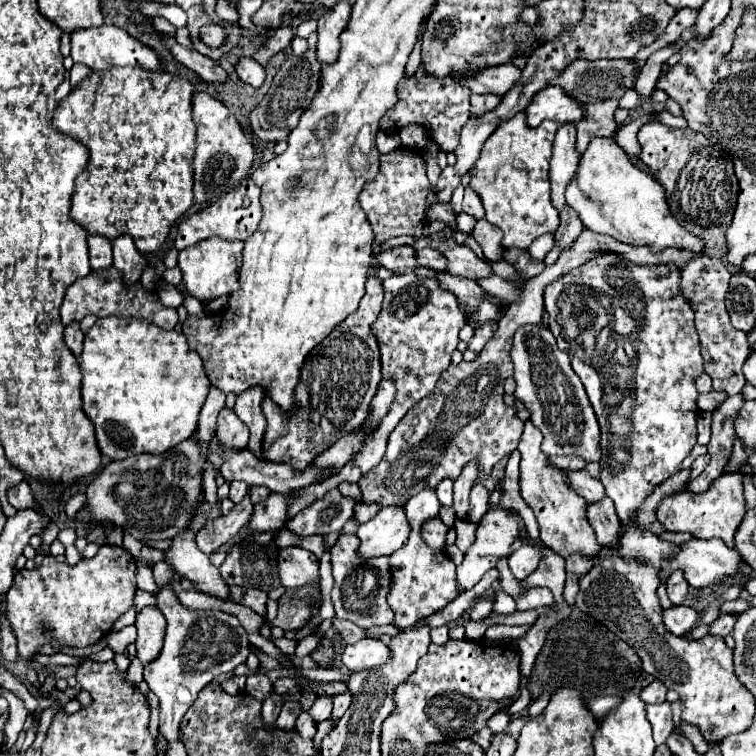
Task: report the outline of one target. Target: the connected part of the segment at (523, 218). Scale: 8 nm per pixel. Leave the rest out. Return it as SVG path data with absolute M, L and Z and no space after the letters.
M516 113L512 119L502 121L502 125L498 125L498 129L488 137L476 165L470 169L470 187L480 195L486 219L504 233L504 247L514 245L528 249L536 237L554 233L560 225L558 209L554 209L550 201L548 181L556 129L558 123L554 121L542 121L542 125L532 129L526 123L526 113Z

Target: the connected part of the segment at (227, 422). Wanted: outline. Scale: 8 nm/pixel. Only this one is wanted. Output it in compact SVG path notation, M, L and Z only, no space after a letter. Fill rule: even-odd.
M224 407L222 413L218 415L218 439L226 445L226 447L234 447L234 449L244 449L248 445L248 437L250 431L246 429L246 425L242 425L242 421L238 421L238 415Z

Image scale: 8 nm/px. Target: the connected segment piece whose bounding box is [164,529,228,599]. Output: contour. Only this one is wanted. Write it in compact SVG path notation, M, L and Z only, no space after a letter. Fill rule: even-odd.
M190 529L172 539L172 547L166 551L164 559L178 571L180 577L194 581L200 593L222 599L228 597L228 585L210 563L210 557L196 547L194 533Z

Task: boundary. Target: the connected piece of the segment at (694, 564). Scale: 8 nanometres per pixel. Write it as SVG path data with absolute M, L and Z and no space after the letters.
M692 539L692 541L688 541L688 543L682 543L680 547L682 547L680 553L678 553L672 561L664 561L664 563L662 563L662 573L660 573L660 577L668 577L674 569L680 567L680 569L684 571L686 581L688 581L692 587L696 587L696 589L714 587L714 585L726 581L728 577L736 575L736 573L742 569L742 565L744 565L744 561L742 561L742 557L738 555L738 551L732 549L732 547L728 547L728 545L726 545L724 541L720 541L720 539L708 539L708 541L704 541L704 539Z

